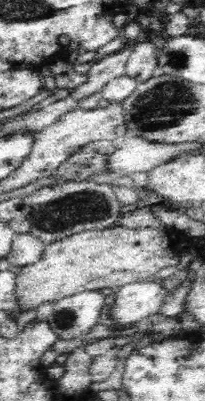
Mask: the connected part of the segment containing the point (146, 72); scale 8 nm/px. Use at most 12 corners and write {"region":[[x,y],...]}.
{"region":[[149,39],[133,43],[125,75],[135,82],[158,72],[158,49]]}

